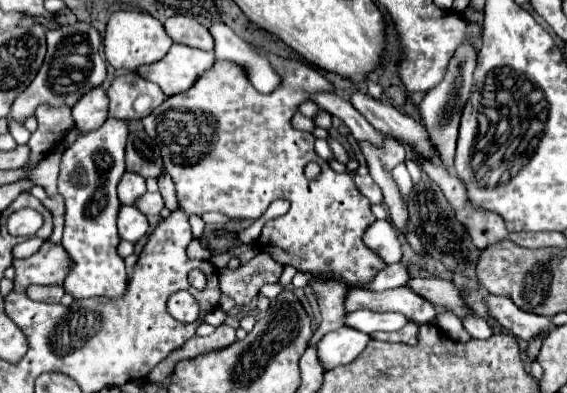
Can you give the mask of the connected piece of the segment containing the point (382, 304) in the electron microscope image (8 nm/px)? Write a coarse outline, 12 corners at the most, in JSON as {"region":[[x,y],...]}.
{"region":[[411,288],[351,290],[345,310],[399,312],[409,322],[435,318],[435,306]]}

